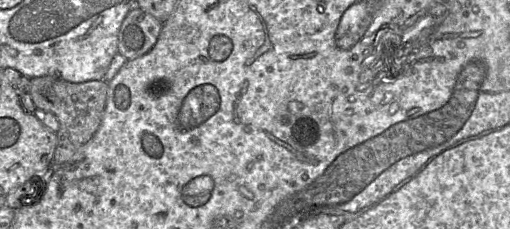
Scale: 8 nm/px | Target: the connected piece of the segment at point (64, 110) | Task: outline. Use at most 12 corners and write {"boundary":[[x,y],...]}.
{"boundary":[[30,79],[37,109],[59,121],[52,167],[98,130],[107,83]]}

